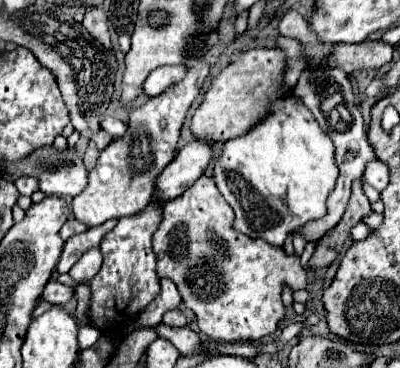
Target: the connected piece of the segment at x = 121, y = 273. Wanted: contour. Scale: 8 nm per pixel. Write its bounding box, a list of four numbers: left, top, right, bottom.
[86,198,164,340]

